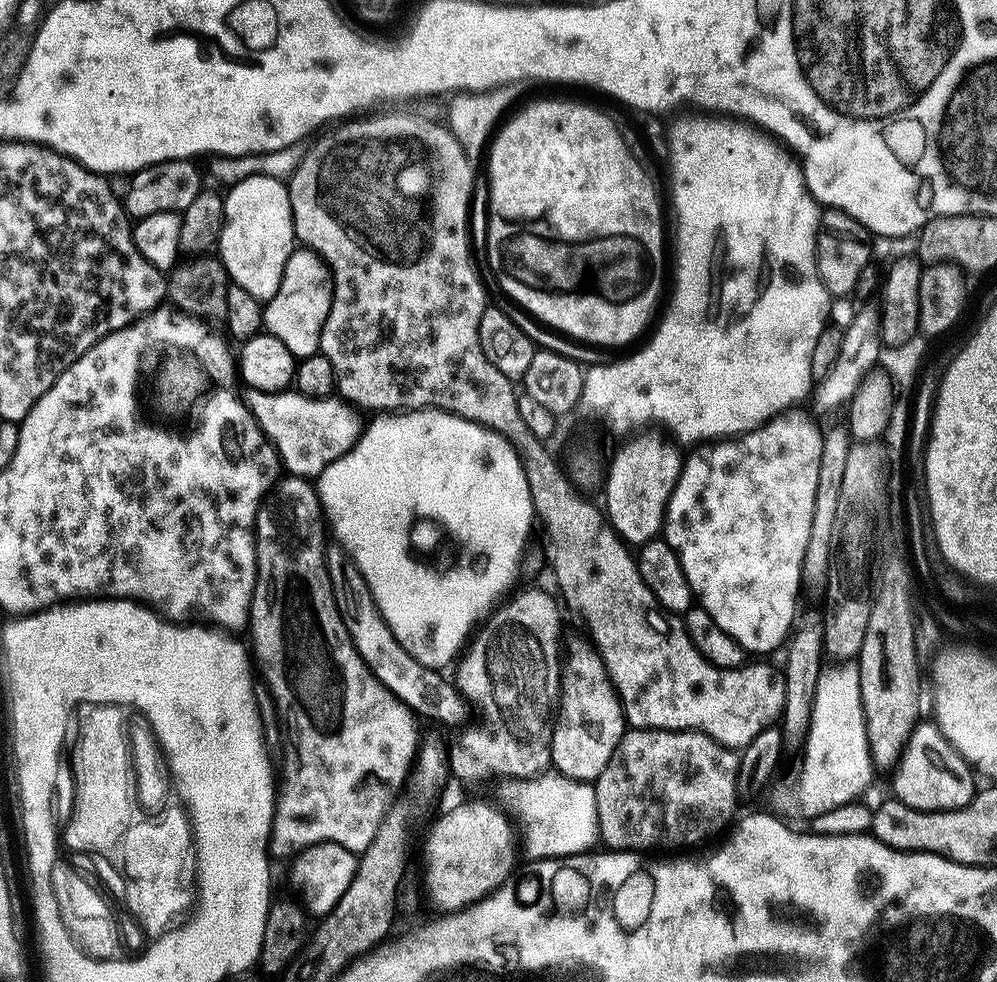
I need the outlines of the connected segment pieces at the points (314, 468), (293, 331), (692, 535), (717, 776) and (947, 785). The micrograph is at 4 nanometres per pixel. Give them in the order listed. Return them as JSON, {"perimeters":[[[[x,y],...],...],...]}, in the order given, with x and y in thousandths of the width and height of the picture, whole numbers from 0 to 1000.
{"perimeters":[[[[250,396],[247,410],[257,432],[277,457],[284,480],[297,487],[320,486],[331,470],[343,466],[343,462],[356,454],[363,439],[362,421],[340,405],[316,407],[296,397],[261,399]]],[[[298,252],[283,275],[279,299],[265,310],[265,334],[268,341],[279,344],[287,356],[298,365],[318,362],[321,357],[323,332],[333,311],[333,275],[328,266],[312,253]]],[[[791,418],[782,421],[780,424],[775,424],[763,436],[758,436],[754,440],[747,440],[737,446],[723,446],[717,450],[706,450],[697,458],[691,459],[694,461],[691,464],[689,461],[688,467],[685,469],[682,486],[676,495],[673,507],[670,508],[670,518],[666,520],[665,549],[669,550],[670,555],[680,564],[680,568],[684,572],[684,580],[688,585],[688,593],[692,593],[692,597],[694,598],[695,608],[700,612],[701,618],[706,619],[708,625],[712,625],[712,629],[716,629],[716,633],[720,633],[720,637],[724,637],[724,642],[728,642],[728,646],[732,646],[732,650],[736,650],[736,654],[740,654],[745,658],[747,665],[750,666],[754,666],[754,664],[774,664],[782,655],[785,657],[791,651],[792,645],[795,643],[794,630],[798,627],[798,606],[801,605],[802,599],[804,600],[802,581],[804,580],[805,564],[808,562],[808,552],[812,552],[812,532],[816,527],[816,503],[820,499],[820,470],[824,466],[824,450],[826,449],[826,445],[824,443],[824,436],[821,436],[808,421],[798,419],[802,418]]],[[[631,740],[626,746],[626,751],[618,757],[618,762],[614,766],[612,776],[604,784],[604,788],[596,795],[599,817],[599,841],[601,843],[601,854],[606,855],[605,863],[619,868],[640,868],[650,870],[653,864],[678,864],[674,866],[686,866],[689,859],[702,859],[705,855],[713,853],[717,847],[722,847],[726,842],[729,844],[735,838],[739,830],[738,817],[740,810],[738,794],[741,790],[742,770],[733,762],[727,762],[712,753],[707,745],[673,745],[667,741],[635,741]]],[[[935,735],[920,736],[912,747],[911,758],[907,761],[897,789],[895,802],[899,805],[896,807],[898,814],[926,827],[961,825],[972,819],[981,805],[980,791],[971,775],[959,767],[958,760]]]]}

